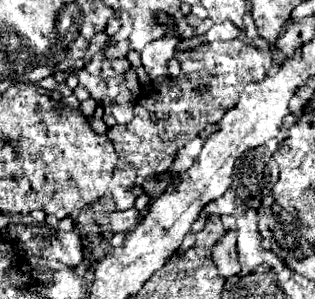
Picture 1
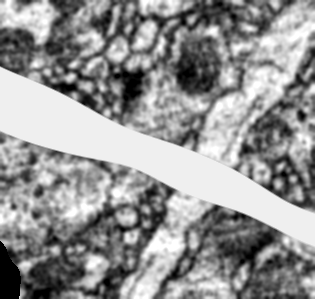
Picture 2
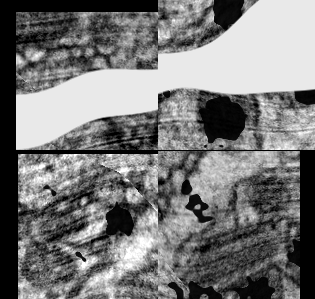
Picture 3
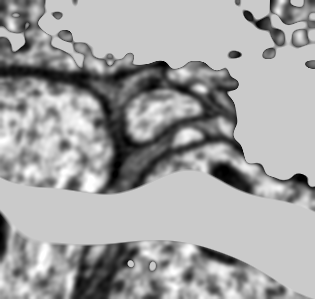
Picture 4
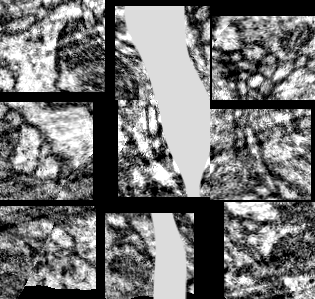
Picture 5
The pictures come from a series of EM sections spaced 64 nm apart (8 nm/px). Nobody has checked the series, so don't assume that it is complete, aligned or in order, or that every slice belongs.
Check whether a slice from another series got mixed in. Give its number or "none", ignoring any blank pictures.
4

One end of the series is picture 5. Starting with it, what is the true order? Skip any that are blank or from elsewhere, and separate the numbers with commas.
5, 3, 2, 1

